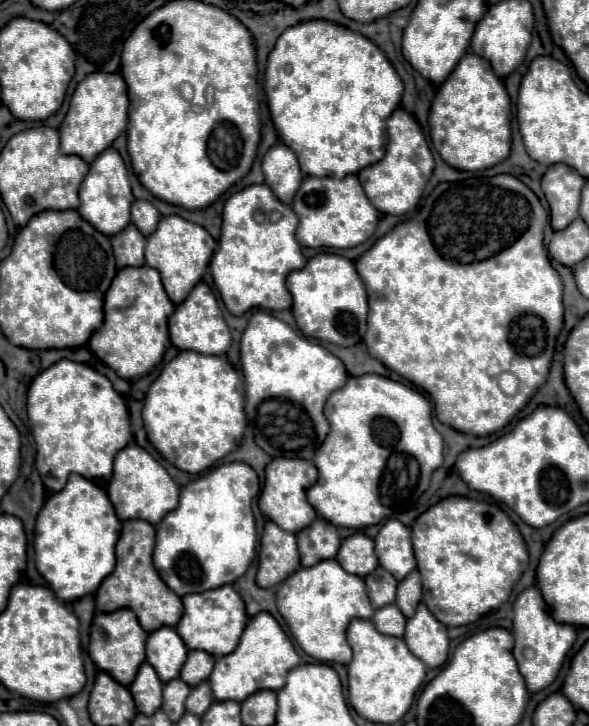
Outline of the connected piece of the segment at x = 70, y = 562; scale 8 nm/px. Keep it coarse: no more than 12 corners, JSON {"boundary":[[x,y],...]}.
{"boundary":[[70,475],[46,493],[36,569],[76,601],[115,569],[122,521],[106,491]]}

